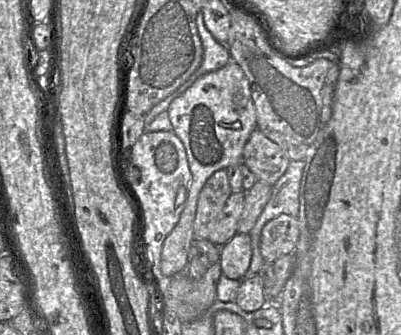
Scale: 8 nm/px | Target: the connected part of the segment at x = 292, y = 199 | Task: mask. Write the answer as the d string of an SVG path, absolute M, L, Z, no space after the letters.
M305 160L290 161L286 172L272 186L271 197L249 233L252 248L259 249L259 256L262 256L260 251L261 232L268 221L280 214L298 218L300 210L300 183L305 164Z

